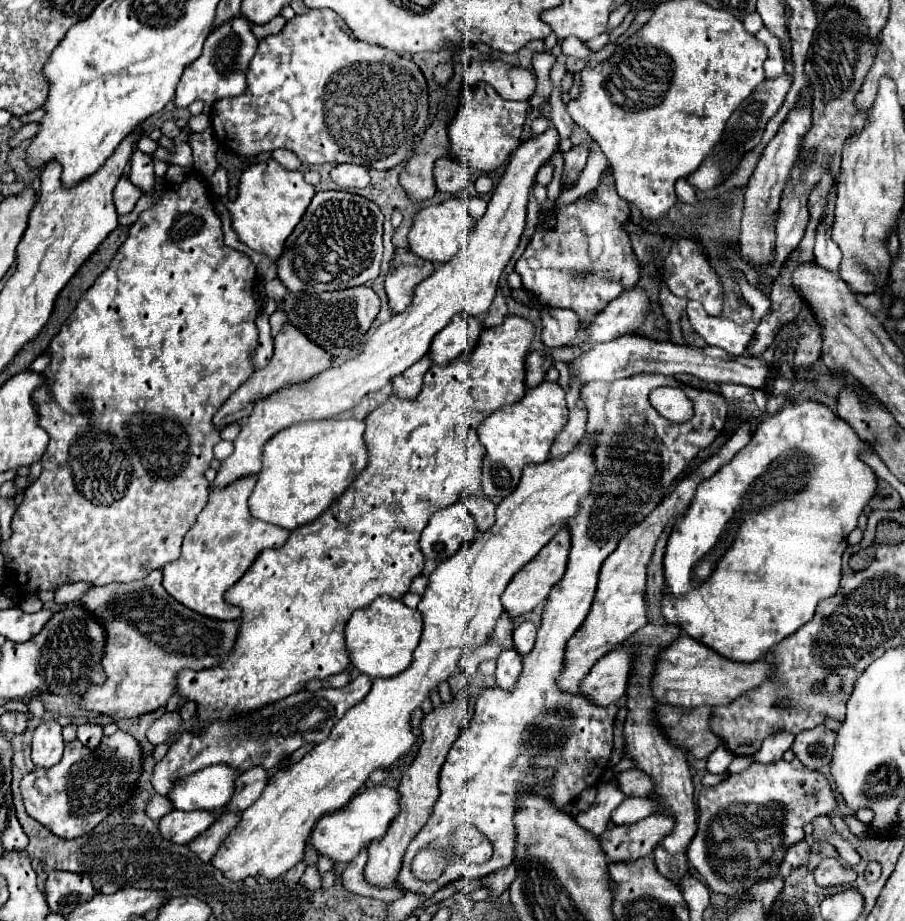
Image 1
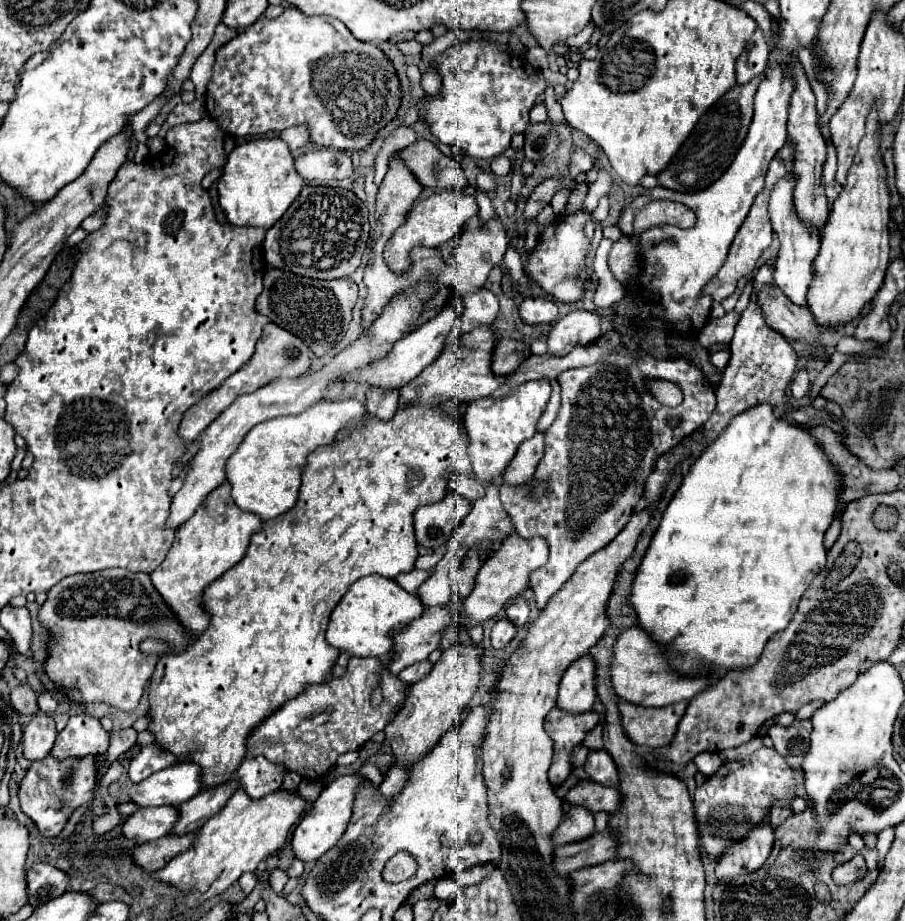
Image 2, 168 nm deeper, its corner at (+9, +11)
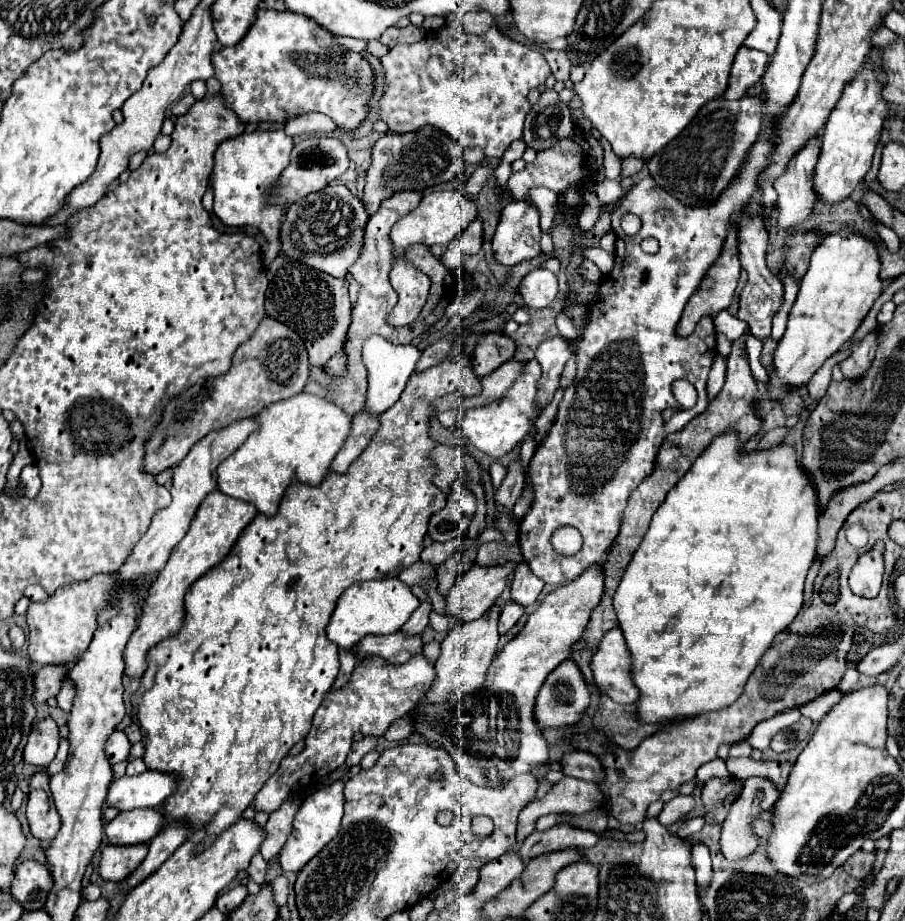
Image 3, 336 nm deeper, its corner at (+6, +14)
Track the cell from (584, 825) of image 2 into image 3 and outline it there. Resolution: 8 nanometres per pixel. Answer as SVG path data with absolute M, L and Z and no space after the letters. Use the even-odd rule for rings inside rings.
M555 825L549 831L533 831L529 837L525 837L519 857L521 861L529 861L533 857L539 857L543 853L551 851L563 851L571 847L593 847L597 843L597 835L585 829L575 829L571 825Z

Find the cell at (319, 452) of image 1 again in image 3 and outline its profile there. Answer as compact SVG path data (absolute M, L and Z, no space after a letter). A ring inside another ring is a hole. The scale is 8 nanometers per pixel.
M299 393L297 397L289 397L285 401L279 401L277 405L265 407L257 415L257 423L259 423L257 429L245 439L245 443L217 467L217 485L219 485L217 489L229 497L253 503L259 513L271 517L273 513L277 513L279 501L293 479L307 485L321 483L321 477L325 477L333 457L337 455L345 437L349 435L351 417L325 397Z

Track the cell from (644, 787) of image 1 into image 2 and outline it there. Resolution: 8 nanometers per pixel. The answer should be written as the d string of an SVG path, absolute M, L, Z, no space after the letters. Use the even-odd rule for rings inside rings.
M606 750L590 752L584 770L590 774L590 778L592 778L594 782L598 782L598 784L602 784L602 786L618 788L618 784L620 784L618 766L614 764L612 756L610 756Z

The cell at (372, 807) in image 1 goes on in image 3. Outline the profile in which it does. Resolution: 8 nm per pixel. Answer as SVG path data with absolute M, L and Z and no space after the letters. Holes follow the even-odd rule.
M335 781L329 787L317 789L301 803L293 819L293 831L287 837L283 849L279 851L279 865L287 871L299 871L311 857L315 857L339 831L343 819L343 781Z

